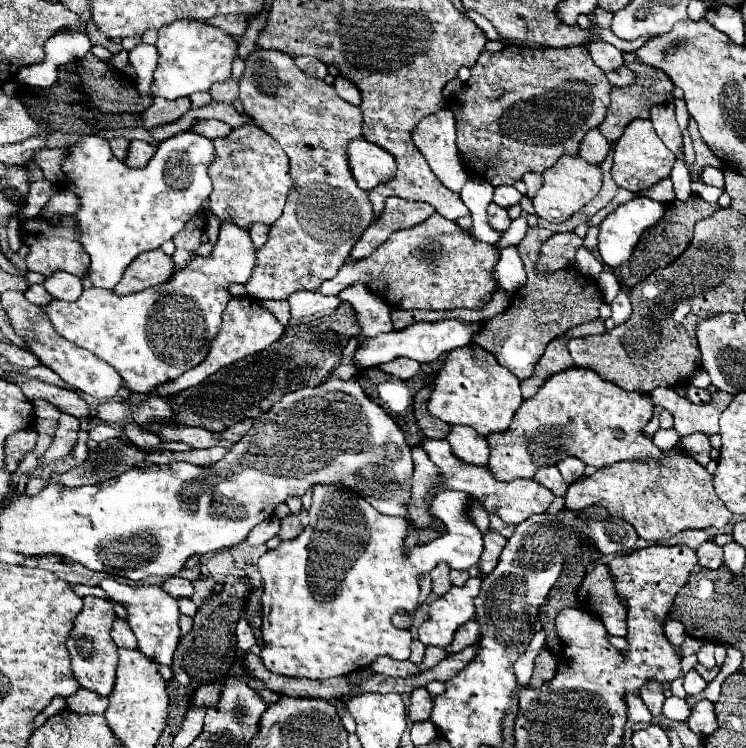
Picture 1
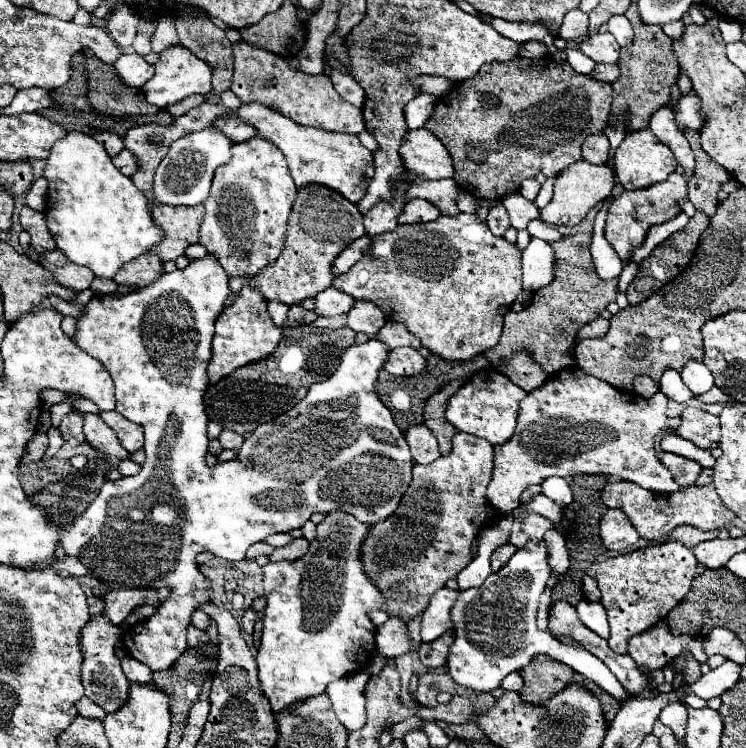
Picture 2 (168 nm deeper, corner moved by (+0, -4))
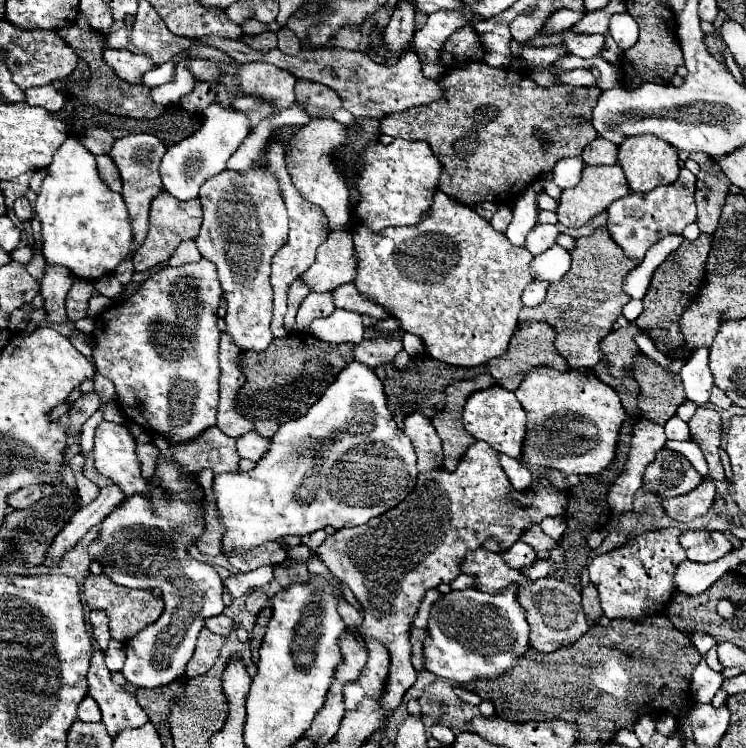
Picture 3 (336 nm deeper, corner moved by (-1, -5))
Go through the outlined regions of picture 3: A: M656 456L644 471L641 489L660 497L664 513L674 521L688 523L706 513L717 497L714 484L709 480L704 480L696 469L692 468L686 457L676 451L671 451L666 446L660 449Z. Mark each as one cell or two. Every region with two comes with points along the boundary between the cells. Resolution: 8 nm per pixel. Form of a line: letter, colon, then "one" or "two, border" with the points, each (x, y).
A: two, border (703, 479), (688, 492), (662, 500)

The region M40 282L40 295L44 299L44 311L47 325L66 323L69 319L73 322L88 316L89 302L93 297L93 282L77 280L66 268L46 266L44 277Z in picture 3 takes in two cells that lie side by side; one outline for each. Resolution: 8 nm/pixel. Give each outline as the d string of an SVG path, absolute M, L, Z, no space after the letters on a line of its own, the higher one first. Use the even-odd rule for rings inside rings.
M46 266L44 277L40 282L40 295L44 299L44 311L47 325L66 323L69 317L66 314L66 294L70 291L74 280L72 273L66 268Z
M74 280L64 300L64 309L70 320L75 322L88 316L89 302L94 291L93 282Z

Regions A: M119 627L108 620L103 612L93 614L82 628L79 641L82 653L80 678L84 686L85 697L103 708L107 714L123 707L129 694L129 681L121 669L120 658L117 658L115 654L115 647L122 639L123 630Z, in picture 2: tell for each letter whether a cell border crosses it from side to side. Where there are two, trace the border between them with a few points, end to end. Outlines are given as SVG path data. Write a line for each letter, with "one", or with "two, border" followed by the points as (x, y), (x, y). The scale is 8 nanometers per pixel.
A: one

